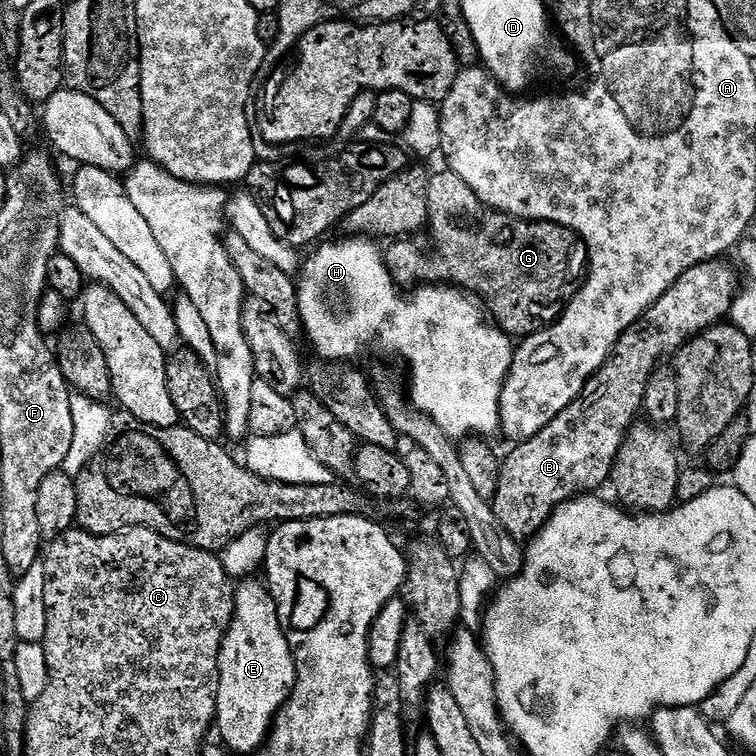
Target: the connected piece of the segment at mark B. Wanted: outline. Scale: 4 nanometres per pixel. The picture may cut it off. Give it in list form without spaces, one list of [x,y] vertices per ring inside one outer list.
[[[724,258],[708,260],[686,270],[686,274],[682,274],[682,278],[678,278],[678,282],[674,282],[674,286],[648,308],[644,319],[624,334],[615,352],[608,357],[608,363],[596,373],[594,383],[584,395],[562,410],[562,414],[558,414],[558,418],[554,418],[554,422],[547,424],[534,438],[517,443],[517,448],[508,457],[503,457],[494,507],[513,538],[519,542],[527,541],[547,524],[561,504],[575,500],[577,496],[595,493],[603,484],[605,487],[611,481],[616,456],[628,439],[630,429],[637,423],[636,415],[645,407],[649,385],[662,362],[667,361],[664,359],[671,352],[679,353],[700,333],[721,323],[731,313],[741,288],[735,270],[726,261]]]

